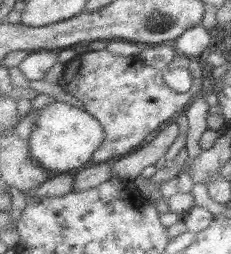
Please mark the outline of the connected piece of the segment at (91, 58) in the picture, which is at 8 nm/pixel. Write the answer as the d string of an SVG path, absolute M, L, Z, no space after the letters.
M97 50L77 54L69 63L66 64L62 74L57 82L68 94L74 96L84 104L85 110L89 111L103 124L107 137L102 148L94 154L94 162L101 164L103 162L114 162L119 158L134 153L161 130L174 121L177 116L183 113L189 104L202 93L203 88L203 59L197 57L187 57L178 55L174 62L167 70L175 67L187 69L193 76L191 89L185 93L175 92L173 88L169 88L163 80L161 70L153 66L147 65L140 56L115 56L109 50Z

